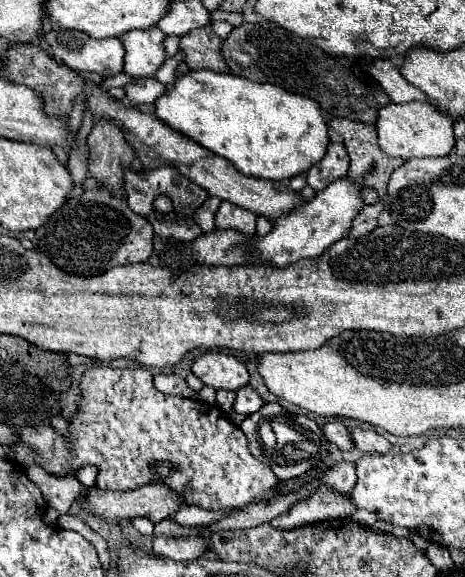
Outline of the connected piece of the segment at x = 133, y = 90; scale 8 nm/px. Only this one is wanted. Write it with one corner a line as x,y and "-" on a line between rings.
140,78
140,80
134,80
126,86
122,86
130,104
134,106
140,106
140,104
154,104
154,100
164,94
166,86
160,84
158,80
154,78

